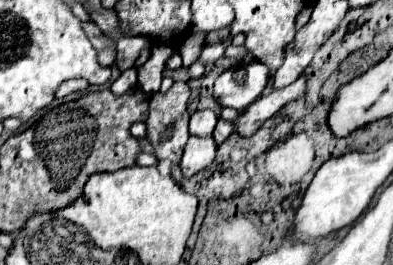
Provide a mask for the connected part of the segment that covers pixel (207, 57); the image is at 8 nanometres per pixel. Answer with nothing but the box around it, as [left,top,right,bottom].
[199,40,231,68]

